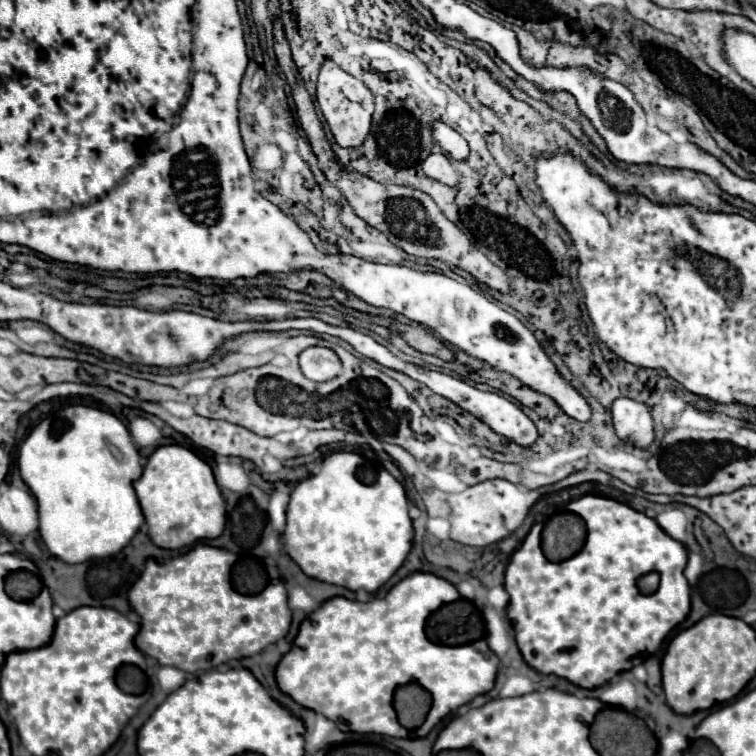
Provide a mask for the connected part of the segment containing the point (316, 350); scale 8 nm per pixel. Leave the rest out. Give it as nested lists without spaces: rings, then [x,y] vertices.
[[[312,346],[300,354],[300,368],[312,382],[328,382],[342,374],[342,362],[330,348]]]

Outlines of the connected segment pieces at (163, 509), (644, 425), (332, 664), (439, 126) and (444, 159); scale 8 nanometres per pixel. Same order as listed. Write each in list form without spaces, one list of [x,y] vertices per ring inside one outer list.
[[[168,444],[156,448],[134,488],[146,518],[148,536],[160,548],[186,548],[198,540],[218,538],[224,530],[226,506],[212,476],[212,468],[184,446]]]
[[[618,398],[612,404],[612,420],[620,440],[648,450],[654,442],[654,420],[650,408],[630,398]]]
[[[414,572],[398,582],[384,598],[374,598],[370,602],[332,598],[324,602],[300,624],[292,650],[280,660],[276,668],[280,692],[332,722],[346,722],[352,732],[408,738],[408,730],[402,728],[396,720],[392,694],[400,684],[418,682],[432,696],[432,708],[424,720],[424,726],[412,732],[412,736],[424,738],[440,720],[456,712],[462,704],[468,704],[474,696],[490,692],[498,670],[498,656],[486,644],[486,628],[480,610],[470,600],[458,598],[458,590],[444,578],[426,572]]]
[[[434,122],[434,126],[432,126],[432,138],[444,148],[444,152],[450,158],[454,158],[454,160],[468,158],[468,144],[450,126],[446,126],[442,122]]]
[[[430,154],[422,162],[422,170],[432,174],[432,178],[438,180],[438,182],[448,182],[452,186],[456,186],[460,182],[460,176],[458,176],[456,168],[452,166],[452,162],[446,154]]]

